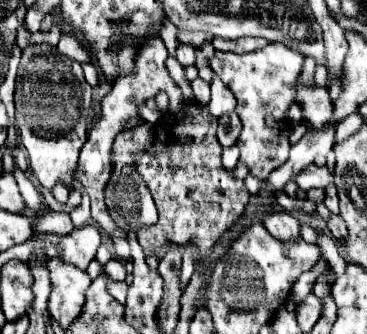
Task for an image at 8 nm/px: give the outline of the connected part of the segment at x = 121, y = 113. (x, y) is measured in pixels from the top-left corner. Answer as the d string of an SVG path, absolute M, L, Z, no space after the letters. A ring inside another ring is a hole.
M150 34L150 38L140 48L140 54L136 56L134 72L132 74L120 74L116 78L116 82L112 84L110 94L102 98L102 102L100 102L100 118L98 118L98 122L94 122L94 128L90 130L88 140L86 140L86 144L82 146L82 152L80 152L78 174L80 174L80 184L84 186L84 190L90 196L90 202L92 202L92 218L114 240L116 254L118 254L118 258L124 258L124 260L130 260L130 246L128 246L126 234L124 234L124 230L120 230L114 224L114 220L110 218L110 214L106 210L106 204L104 204L104 186L106 186L106 182L110 178L110 172L112 172L112 164L110 164L112 140L114 140L114 136L118 132L124 130L124 124L130 118L138 116L140 108L150 98L154 98L160 90L164 90L170 96L170 100L172 100L170 106L180 106L182 104L182 92L180 92L178 84L170 78L170 72L166 68L166 58L168 58L168 50L166 50L162 38L158 38L156 34Z

